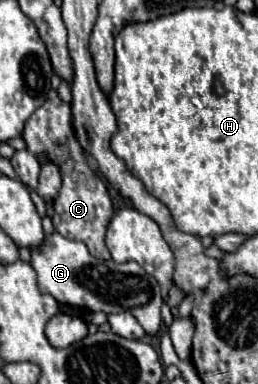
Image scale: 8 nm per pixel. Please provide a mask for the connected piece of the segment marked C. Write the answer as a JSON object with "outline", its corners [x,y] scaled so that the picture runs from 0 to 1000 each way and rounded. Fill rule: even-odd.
{"outline":[[[213,237],[182,247],[182,263],[136,284],[136,294],[112,305],[89,362],[105,367],[105,388],[143,404],[143,414],[167,424],[167,398],[198,398],[198,414],[229,430],[244,482],[229,492],[229,508],[213,518],[213,560],[205,560],[205,591],[260,622],[322,628],[345,648],[345,659],[376,674],[430,674],[415,643],[407,643],[407,591],[438,560],[430,513],[415,503],[415,487],[384,461],[368,461],[360,440],[345,435],[329,398],[314,378],[298,372],[283,336],[275,336],[275,279],[229,258]],[[353,466],[368,466],[368,492],[345,482]]]}

